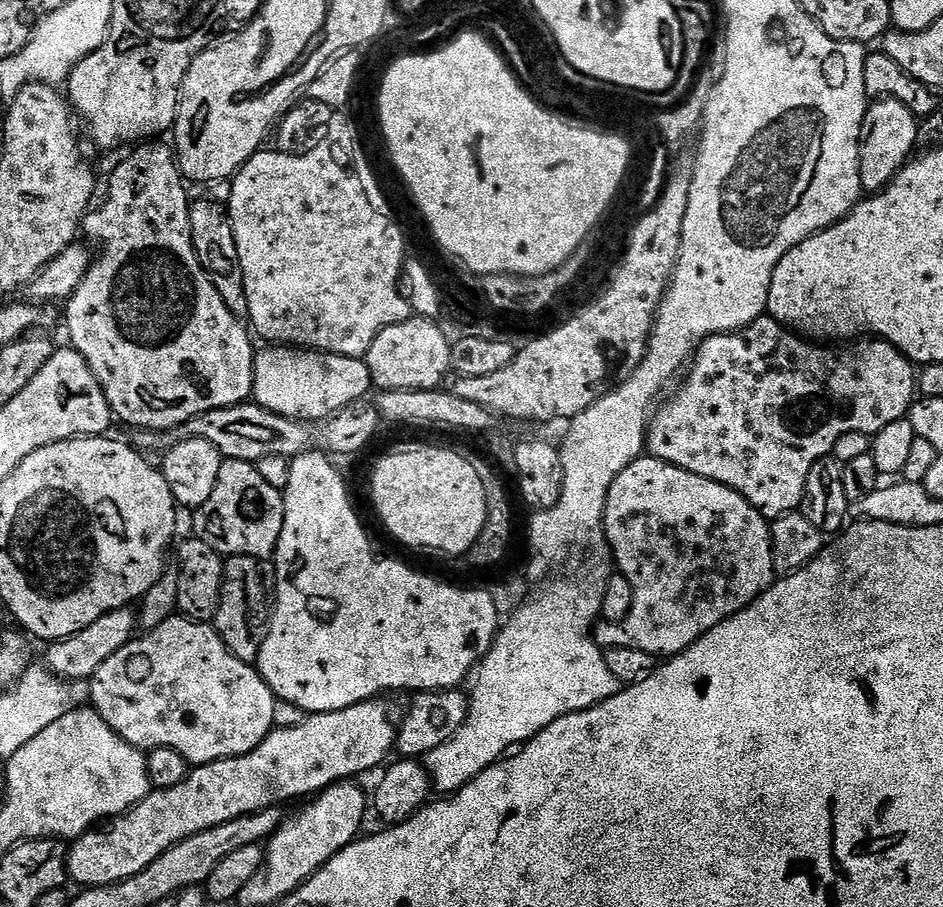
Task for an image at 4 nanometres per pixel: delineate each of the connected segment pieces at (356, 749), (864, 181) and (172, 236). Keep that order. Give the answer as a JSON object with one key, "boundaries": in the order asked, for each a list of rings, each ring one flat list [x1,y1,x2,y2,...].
{"boundaries":[[[373,698,358,702,354,706,346,706,346,710,305,715,304,721,298,726,276,728,269,732,267,738,245,756,231,756,225,760,201,764,193,767,188,776,178,782,178,786,149,791,148,797,135,804,129,812,115,817,99,830,89,830,71,841,68,849,69,881,84,888,120,884,126,878,146,870,146,866,150,866,150,862,154,862,154,858,161,856,170,846,202,830,210,830,210,826,222,826,222,822,252,816,264,808,284,806,287,800,296,800,299,796,311,797,323,792,332,784,360,778,356,776,378,767,380,763,383,765,389,759,387,756,393,755,396,747,398,724,395,719,392,721,392,716,382,701,383,699]],[[877,99,864,112,860,135,860,186,865,193,875,194,894,179,917,151,921,121,911,107,897,100]],[[144,142,133,147,129,151,132,153,113,170,112,177,108,180,108,193,104,196,104,205,101,208,93,207,84,217,83,235,88,235,87,239,93,245,104,245,101,246,100,252,98,248,98,255,93,259,88,273,82,278,78,290,74,290,72,297,66,301,71,347,86,358,90,370,98,378,100,389,106,394,113,417,119,423,121,420,124,424,132,424,133,429,149,428,151,432,164,432,168,428,176,428,179,424,184,424,215,408,232,408,235,404,245,403,252,396,254,362,258,351,257,345,252,345,254,336,249,325,243,319,240,321,236,317,247,317,248,303,246,282,242,282,242,266,238,258,238,246,234,242,234,230,228,209,221,201,219,204,216,200,196,200,188,208,188,192,184,189,186,180,181,173,173,145,160,143,164,142]]]}

